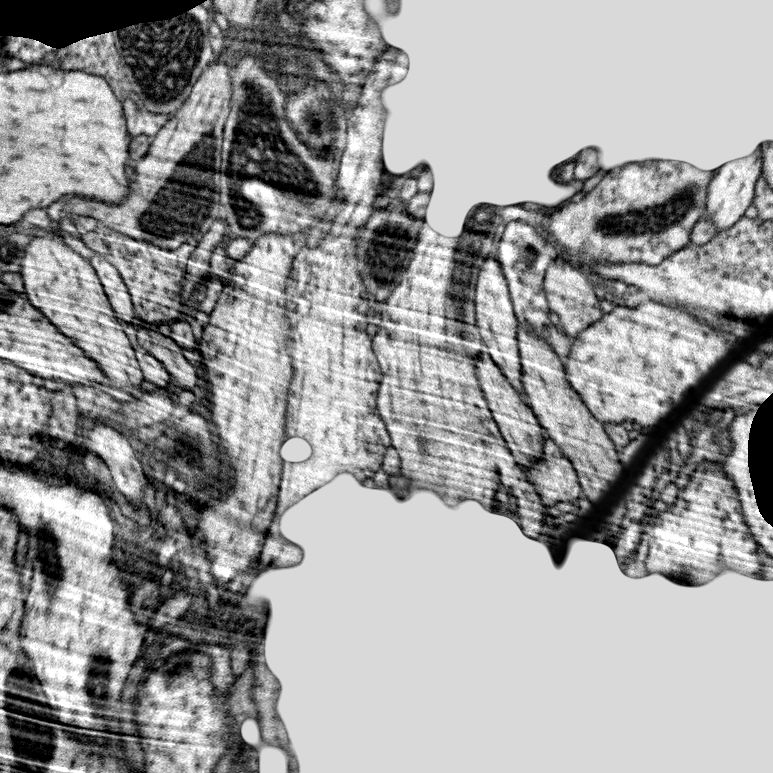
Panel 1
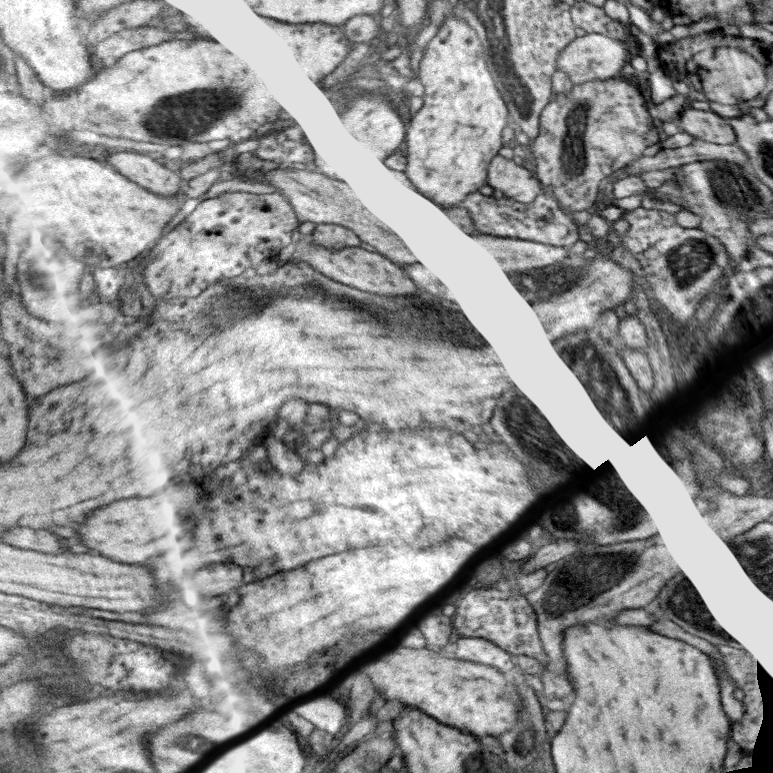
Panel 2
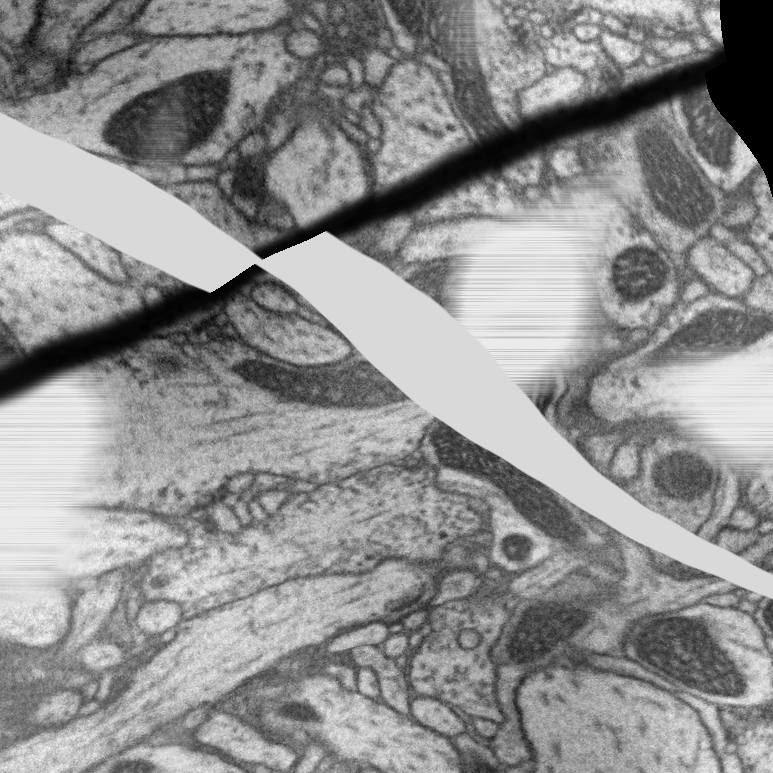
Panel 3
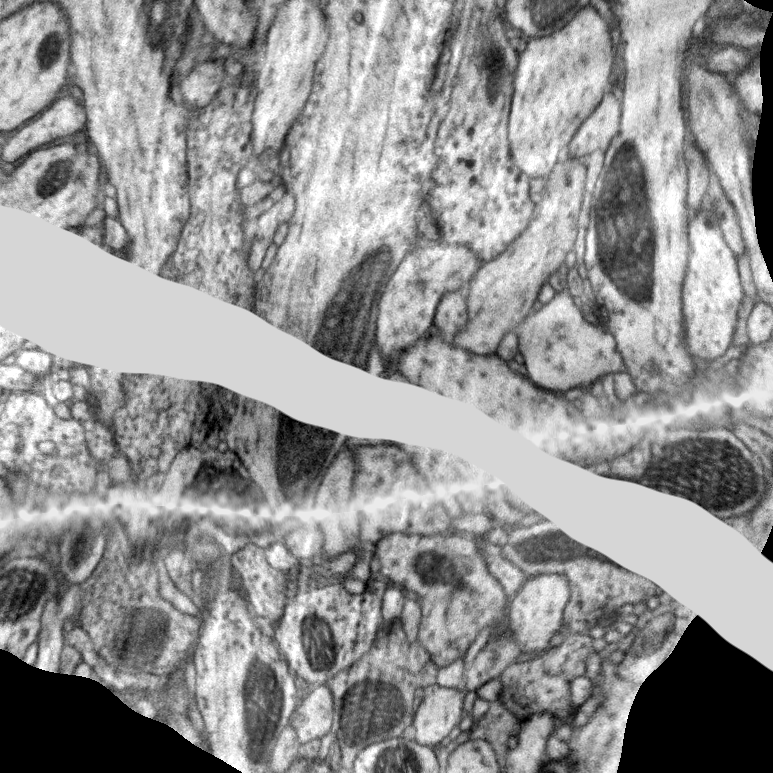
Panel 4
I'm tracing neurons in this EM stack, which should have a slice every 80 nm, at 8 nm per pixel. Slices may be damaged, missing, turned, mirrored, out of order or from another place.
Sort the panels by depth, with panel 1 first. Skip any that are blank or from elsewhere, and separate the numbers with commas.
1, 2, 3, 4

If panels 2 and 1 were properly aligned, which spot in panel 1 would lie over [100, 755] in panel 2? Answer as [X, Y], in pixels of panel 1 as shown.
[70, 765]

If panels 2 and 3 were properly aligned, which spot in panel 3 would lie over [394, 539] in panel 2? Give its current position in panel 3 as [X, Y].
[324, 565]

